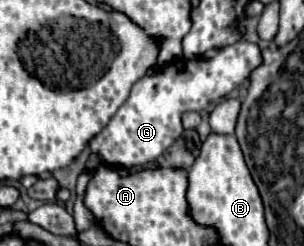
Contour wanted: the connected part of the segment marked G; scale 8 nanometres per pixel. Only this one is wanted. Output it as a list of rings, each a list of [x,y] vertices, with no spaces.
[[[235,42],[217,52],[215,58],[181,58],[159,68],[153,76],[143,76],[131,88],[125,104],[115,112],[109,124],[89,142],[93,152],[101,154],[105,164],[119,164],[125,168],[147,164],[161,156],[181,136],[181,114],[189,110],[203,110],[209,102],[227,96],[239,86],[249,72],[261,64],[261,50],[251,42]]]

